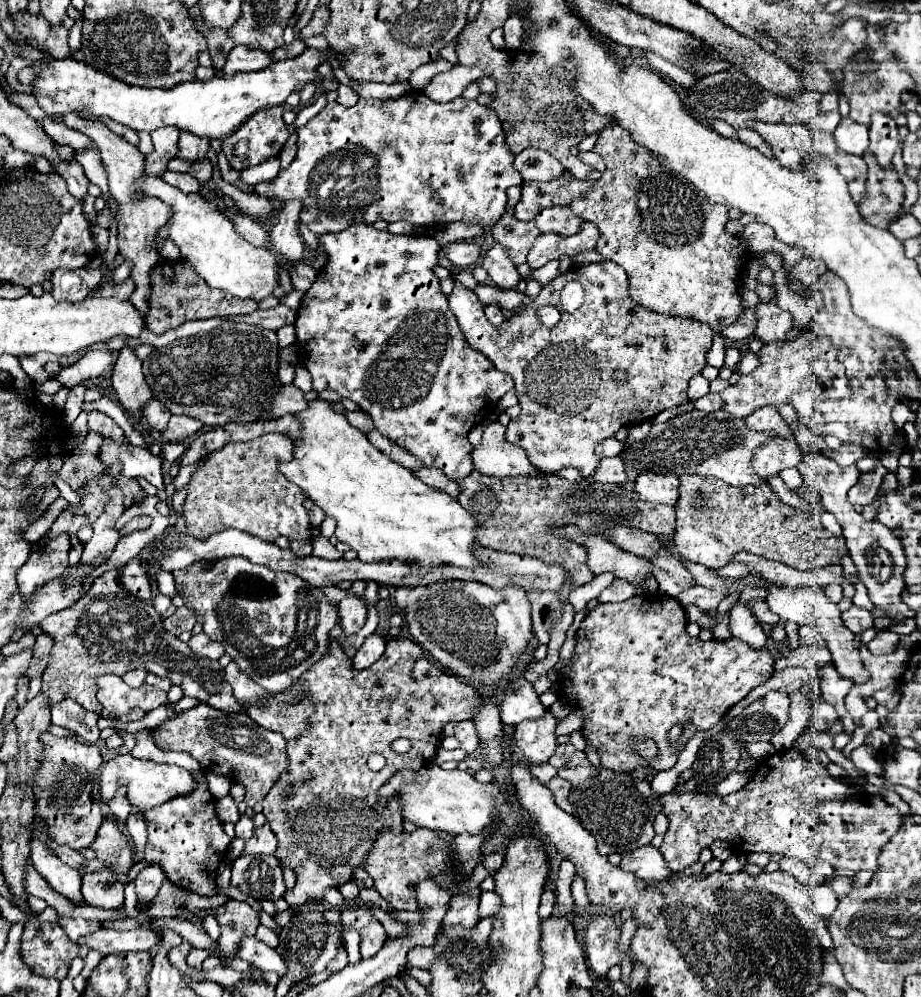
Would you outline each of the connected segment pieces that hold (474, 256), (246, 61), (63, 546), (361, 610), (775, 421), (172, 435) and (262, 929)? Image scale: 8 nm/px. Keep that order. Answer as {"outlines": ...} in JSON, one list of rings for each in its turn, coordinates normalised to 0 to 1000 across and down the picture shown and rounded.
{"outlines":[[[[494,242],[494,244],[485,244],[479,248],[477,258],[485,258],[494,268],[511,268],[514,264],[518,264],[522,254],[522,248],[516,244],[505,244],[505,242]]],[[[257,45],[244,57],[244,65],[240,71],[242,71],[242,75],[253,75],[257,71],[283,71],[292,63],[294,63],[292,53],[281,51],[281,49],[273,49],[268,45]]],[[[64,537],[53,541],[47,555],[36,553],[29,561],[29,565],[18,573],[18,585],[25,599],[34,599],[42,589],[64,581],[75,565],[73,555],[77,551],[77,545],[73,537]]],[[[379,595],[370,605],[368,605],[368,625],[375,635],[388,635],[398,621],[398,607]]],[[[826,408],[824,412],[818,412],[809,418],[809,424],[820,432],[844,432],[848,438],[863,439],[841,408]]],[[[186,416],[181,430],[175,434],[177,442],[203,442],[210,436],[214,436],[220,430],[220,424],[216,420],[207,420],[203,416]]],[[[281,928],[281,934],[277,936],[277,940],[281,942],[281,944],[286,944],[286,946],[290,946],[292,950],[301,950],[301,946],[303,946],[303,942],[301,942],[301,938],[292,932],[292,930],[288,930],[288,928]]]]}

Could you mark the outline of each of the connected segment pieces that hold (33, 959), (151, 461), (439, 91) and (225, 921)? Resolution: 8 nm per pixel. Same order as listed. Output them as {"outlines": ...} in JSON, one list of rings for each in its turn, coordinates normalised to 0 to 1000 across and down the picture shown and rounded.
{"outlines":[[[[31,924],[23,938],[23,962],[45,980],[68,982],[86,950],[77,946],[64,926]]],[[[112,440],[107,462],[121,470],[125,464],[131,464],[131,476],[136,478],[155,478],[170,490],[177,490],[177,476],[175,476],[175,460],[166,456],[162,450],[147,448],[142,444]]],[[[494,65],[490,71],[472,75],[466,81],[466,85],[459,89],[459,93],[472,103],[488,103],[490,99],[498,97],[509,83],[514,83],[527,75],[529,75],[529,71],[524,71],[524,67]]],[[[249,904],[236,912],[236,924],[240,930],[238,950],[242,956],[255,956],[260,942],[266,938],[275,938],[281,922],[279,914],[266,904]]]]}

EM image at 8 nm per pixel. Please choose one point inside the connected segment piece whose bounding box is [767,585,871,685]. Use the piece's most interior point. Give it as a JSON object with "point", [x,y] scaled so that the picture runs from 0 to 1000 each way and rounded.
{"point":[876,607]}

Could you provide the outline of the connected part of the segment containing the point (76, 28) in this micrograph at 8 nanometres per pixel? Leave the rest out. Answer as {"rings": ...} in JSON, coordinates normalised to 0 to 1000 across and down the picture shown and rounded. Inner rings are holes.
{"rings":[[[86,19],[86,21],[77,27],[77,31],[75,31],[75,49],[77,49],[77,57],[79,57],[79,53],[84,53],[86,41],[88,41],[88,19]]]}

